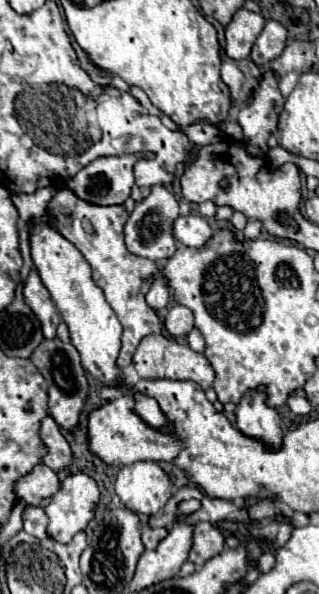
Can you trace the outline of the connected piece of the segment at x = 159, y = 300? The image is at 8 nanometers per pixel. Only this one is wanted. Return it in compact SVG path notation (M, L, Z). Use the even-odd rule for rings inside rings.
M156 276L156 278L152 280L152 288L150 288L150 292L146 294L146 302L148 302L148 306L154 308L156 312L162 312L162 310L168 306L168 302L170 302L170 292L168 292L168 284L166 284L166 280L164 280L162 276Z

